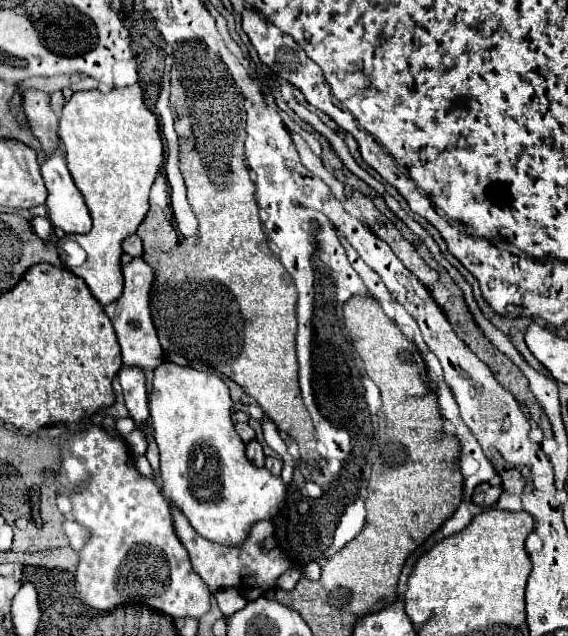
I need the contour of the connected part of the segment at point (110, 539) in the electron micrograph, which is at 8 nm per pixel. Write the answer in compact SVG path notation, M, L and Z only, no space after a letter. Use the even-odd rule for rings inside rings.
M90 427L84 433L72 435L62 447L62 469L70 483L88 481L84 491L70 501L74 505L74 519L92 531L90 541L80 551L80 565L76 569L76 591L84 603L98 611L110 611L116 605L148 605L174 619L202 617L210 609L210 591L206 583L194 573L186 549L180 545L174 529L168 503L152 481L132 469L132 455L120 437L110 437L100 427Z

